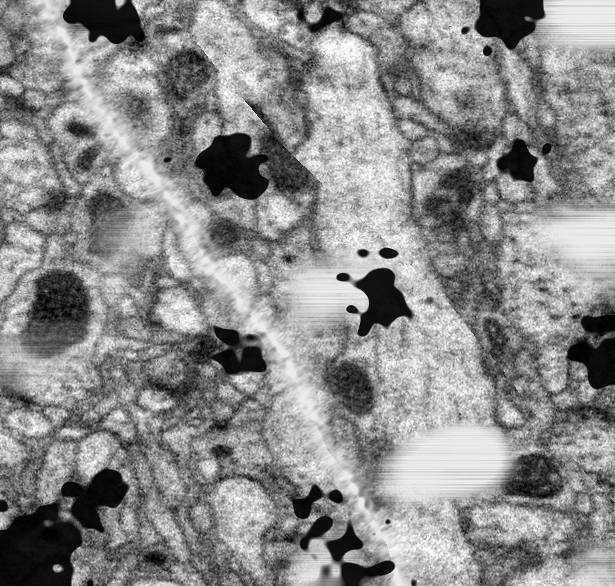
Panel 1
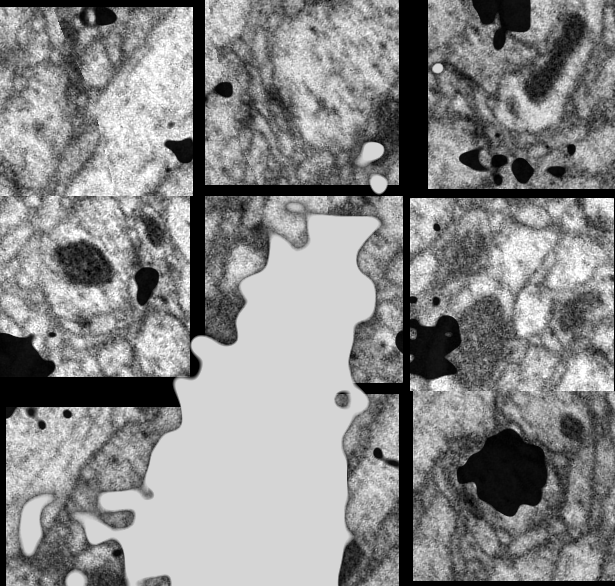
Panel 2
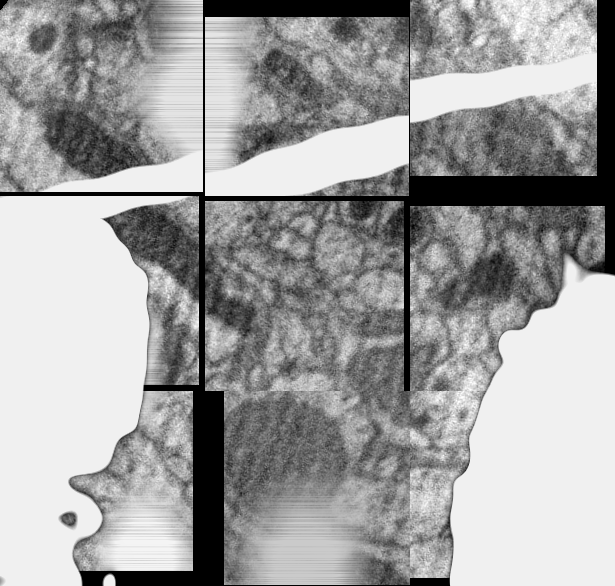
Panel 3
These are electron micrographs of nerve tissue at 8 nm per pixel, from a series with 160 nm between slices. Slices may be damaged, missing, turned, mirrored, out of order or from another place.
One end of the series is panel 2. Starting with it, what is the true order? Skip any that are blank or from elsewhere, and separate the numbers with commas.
2, 1, 3

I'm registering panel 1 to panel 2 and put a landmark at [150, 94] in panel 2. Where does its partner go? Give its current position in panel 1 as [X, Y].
[375, 157]

